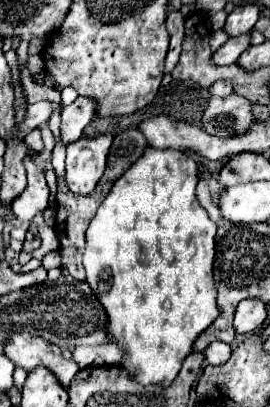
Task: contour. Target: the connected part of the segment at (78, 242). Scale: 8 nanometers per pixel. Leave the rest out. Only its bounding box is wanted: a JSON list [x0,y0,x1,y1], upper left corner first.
[55,179,111,281]

